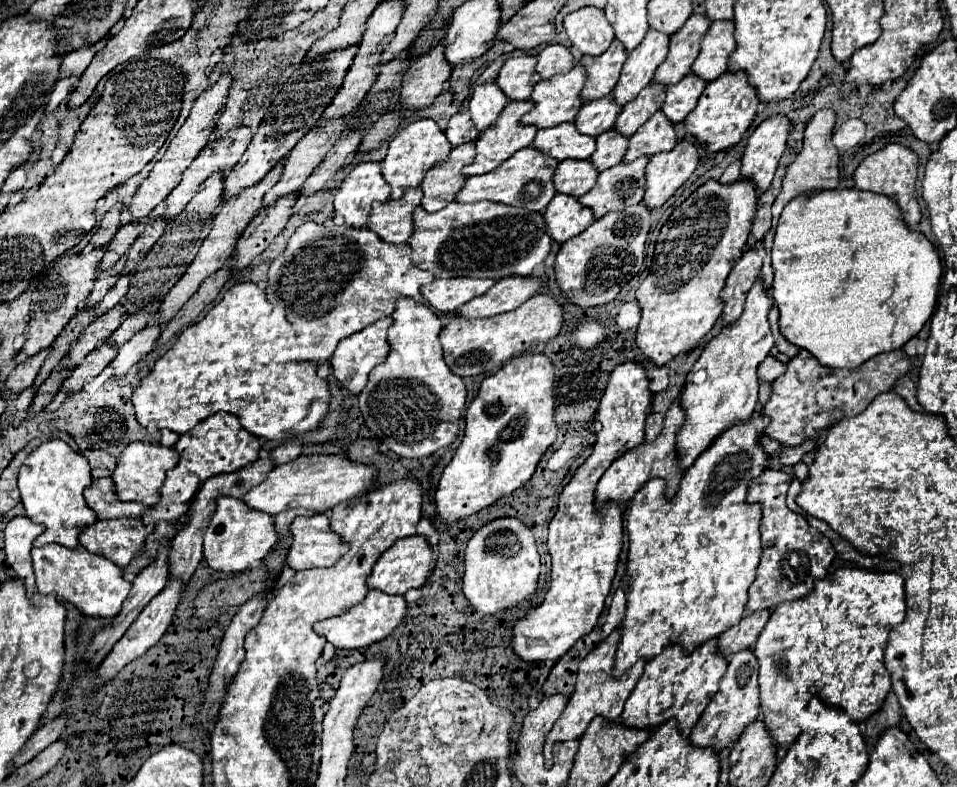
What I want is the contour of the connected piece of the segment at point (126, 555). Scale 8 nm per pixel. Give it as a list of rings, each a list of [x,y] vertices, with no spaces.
[[[140,517],[97,520],[79,534],[79,544],[125,568],[139,552],[145,550],[149,528],[141,521]]]

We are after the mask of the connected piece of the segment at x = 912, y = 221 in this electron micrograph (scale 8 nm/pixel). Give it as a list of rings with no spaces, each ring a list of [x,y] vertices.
[[[887,144],[885,148],[881,148],[875,154],[867,156],[859,164],[859,168],[855,170],[855,176],[853,176],[855,188],[889,196],[891,200],[895,200],[899,204],[907,226],[915,228],[921,222],[921,216],[923,216],[919,200],[917,200],[917,188],[915,188],[915,184],[917,184],[917,168],[919,168],[919,162],[917,162],[915,152],[911,152],[909,148],[905,148],[901,144]]]

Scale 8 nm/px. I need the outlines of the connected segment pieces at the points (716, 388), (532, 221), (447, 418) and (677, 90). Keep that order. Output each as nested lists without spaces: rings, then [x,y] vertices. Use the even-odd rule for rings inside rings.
[[[757,280],[751,292],[747,294],[741,318],[735,324],[727,326],[727,330],[723,328],[721,334],[707,344],[701,358],[687,374],[685,388],[681,394],[685,422],[679,428],[675,440],[681,470],[687,470],[719,434],[723,434],[735,424],[749,420],[757,410],[757,366],[769,356],[769,350],[775,344],[767,322],[767,314],[771,308],[771,298],[767,296],[761,280]]]
[[[451,202],[433,214],[417,206],[413,220],[415,232],[409,246],[413,248],[417,266],[431,270],[435,278],[473,276],[501,280],[509,274],[531,276],[533,268],[547,258],[551,248],[543,216],[515,206],[493,202]]]
[[[401,298],[399,302],[395,302],[391,318],[393,324],[387,330],[387,342],[391,346],[389,356],[385,358],[383,364],[371,370],[369,382],[359,394],[359,410],[371,434],[379,438],[391,452],[403,458],[425,458],[437,452],[439,448],[449,446],[455,440],[459,432],[459,418],[465,408],[467,390],[463,380],[451,374],[451,370],[443,360],[443,348],[439,344],[441,320],[429,306],[413,298]]]
[[[695,74],[685,76],[675,86],[667,88],[667,98],[663,102],[663,114],[669,118],[669,122],[677,124],[687,118],[687,114],[697,106],[699,96],[703,94],[707,82],[697,78]]]

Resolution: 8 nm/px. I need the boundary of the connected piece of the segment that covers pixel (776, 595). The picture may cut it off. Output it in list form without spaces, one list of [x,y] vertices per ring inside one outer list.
[[[765,468],[761,476],[757,476],[747,488],[745,502],[759,504],[763,512],[761,516],[763,554],[757,568],[757,578],[749,588],[749,600],[745,606],[747,612],[773,610],[781,602],[805,598],[805,594],[811,594],[815,580],[827,576],[827,570],[835,558],[831,542],[819,530],[811,528],[803,516],[787,508],[785,504],[787,488],[789,488],[789,474],[771,468]]]

